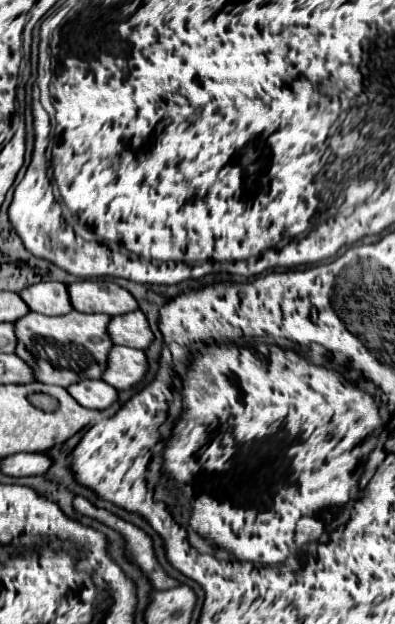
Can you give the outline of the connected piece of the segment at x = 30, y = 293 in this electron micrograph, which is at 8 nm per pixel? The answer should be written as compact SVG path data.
M37 283L23 289L19 295L31 311L37 311L41 315L65 315L73 309L67 287L63 283Z

